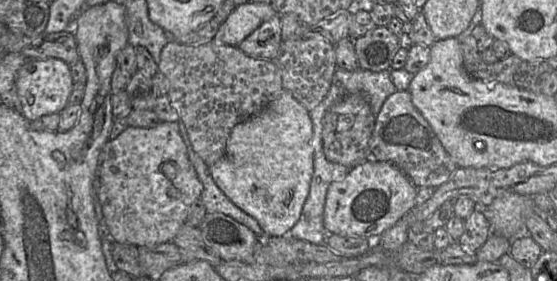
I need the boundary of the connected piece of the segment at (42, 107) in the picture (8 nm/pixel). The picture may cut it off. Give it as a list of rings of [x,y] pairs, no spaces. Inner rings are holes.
[[[54,57],[42,60],[27,60],[19,69],[16,78],[21,114],[28,121],[33,121],[43,115],[60,113],[68,104],[73,84],[70,66],[63,60]]]

